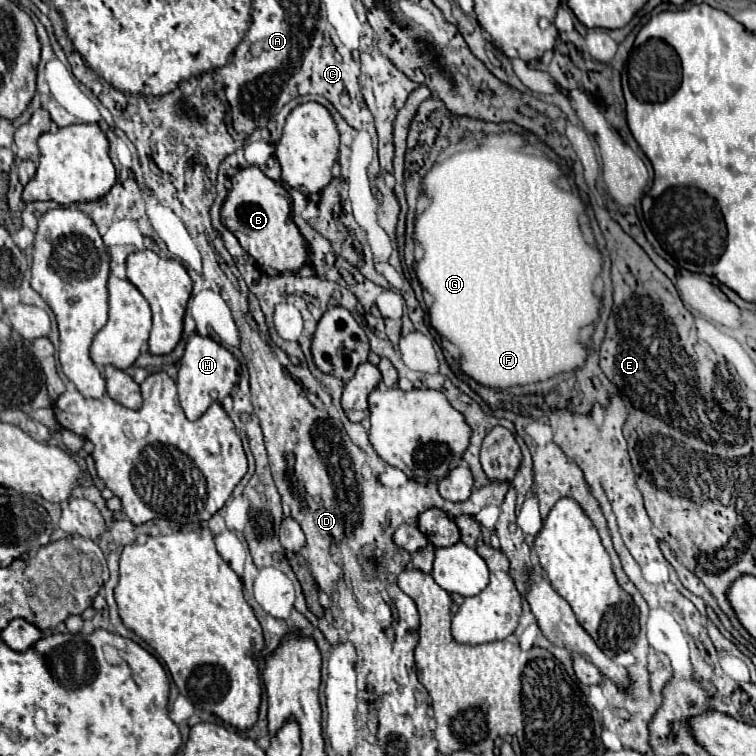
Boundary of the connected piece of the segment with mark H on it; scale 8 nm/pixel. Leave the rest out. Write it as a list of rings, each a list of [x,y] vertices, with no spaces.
[[[197,333],[189,337],[185,355],[179,363],[179,377],[177,377],[179,403],[189,421],[199,419],[209,409],[211,403],[219,403],[225,397],[229,397],[231,389],[237,383],[237,369],[239,361],[233,357],[233,353],[215,343],[211,337],[201,337]]]

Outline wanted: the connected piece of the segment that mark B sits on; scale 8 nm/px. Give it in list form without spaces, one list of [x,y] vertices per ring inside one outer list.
[[[245,167],[231,177],[231,189],[221,207],[221,221],[259,265],[275,271],[299,271],[307,263],[307,247],[291,215],[291,197],[259,167]]]

